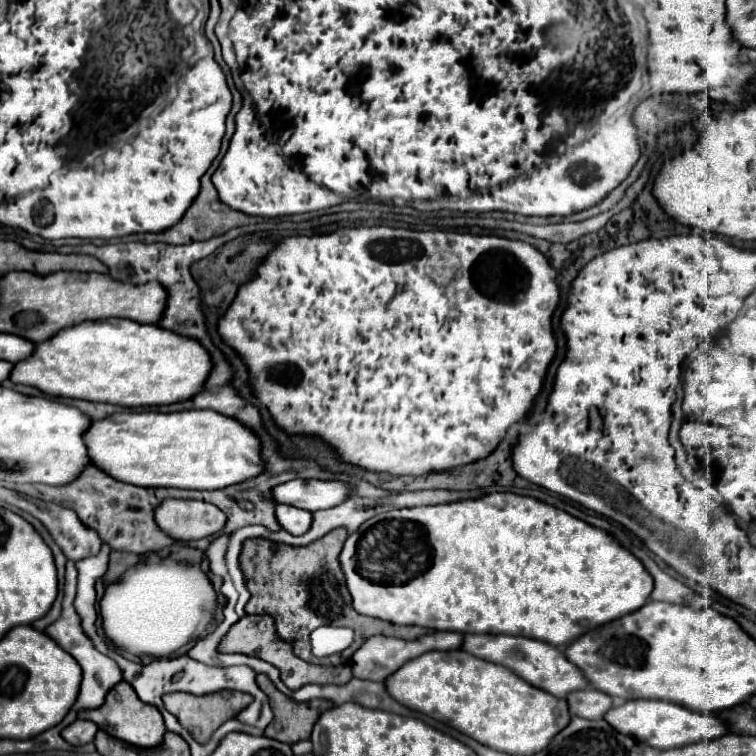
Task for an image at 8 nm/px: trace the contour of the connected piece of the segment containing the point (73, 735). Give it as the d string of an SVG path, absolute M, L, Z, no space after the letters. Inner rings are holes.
M76 720L76 722L72 722L70 726L66 726L62 730L62 738L68 744L72 744L72 746L82 746L82 744L92 742L96 732L98 732L98 726L94 722L90 722L90 720Z

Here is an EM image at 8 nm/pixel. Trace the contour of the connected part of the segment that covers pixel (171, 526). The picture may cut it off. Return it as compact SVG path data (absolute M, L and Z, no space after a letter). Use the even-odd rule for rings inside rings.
M164 500L154 508L154 520L174 540L200 540L224 528L226 516L220 508L200 500Z

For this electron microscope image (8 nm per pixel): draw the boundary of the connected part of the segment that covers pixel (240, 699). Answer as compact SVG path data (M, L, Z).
M222 690L222 692L214 692L208 696L190 696L184 692L172 692L170 696L164 696L164 706L170 714L174 714L178 718L178 722L192 734L192 738L198 744L206 744L210 740L210 736L226 722L232 720L240 710L244 710L248 704L252 702L250 694L244 692L234 692L234 690Z

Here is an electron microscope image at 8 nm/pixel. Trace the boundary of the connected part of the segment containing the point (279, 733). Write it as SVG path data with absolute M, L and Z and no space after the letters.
M262 674L256 676L256 682L260 690L270 698L270 706L274 712L274 720L264 732L268 738L276 738L286 744L308 740L312 726L316 724L320 714L332 708L328 700L310 700L304 704L294 704L294 700L276 690Z

